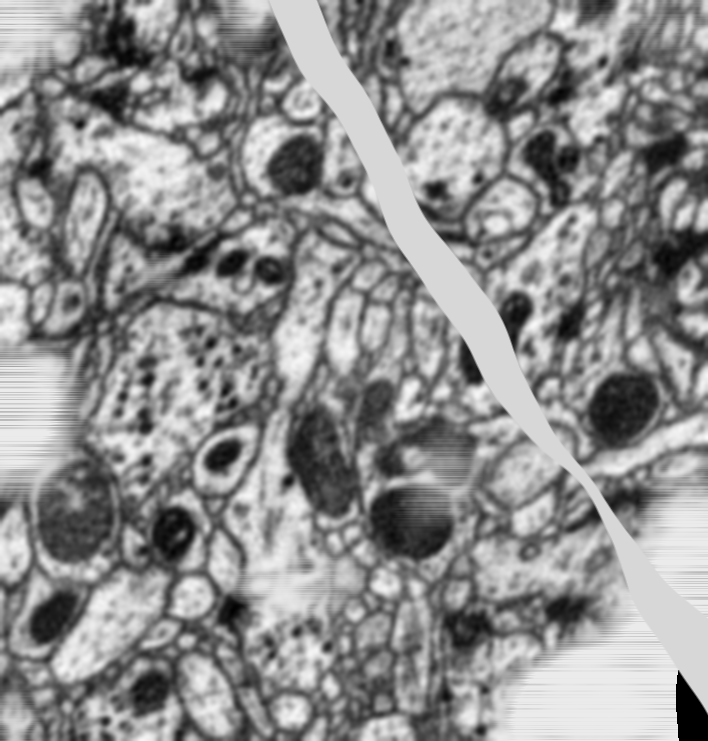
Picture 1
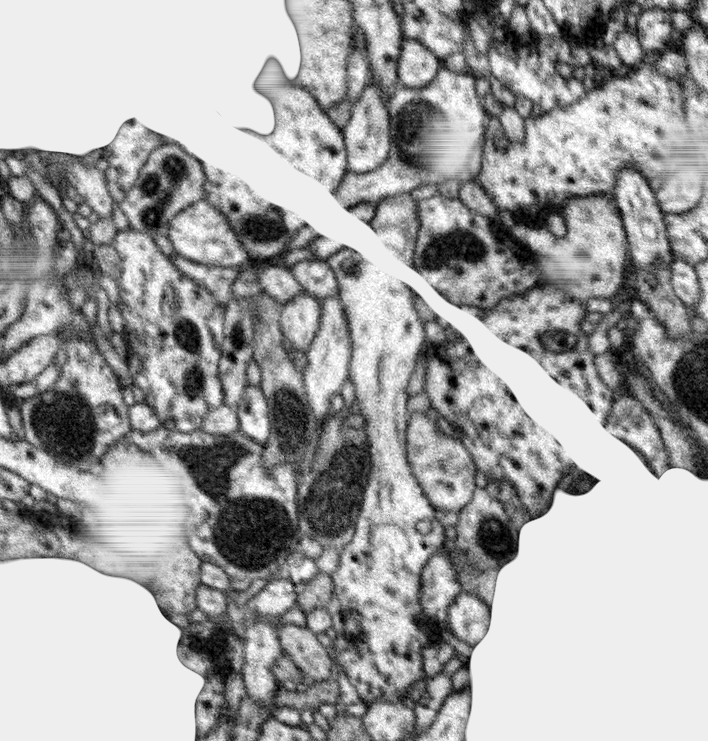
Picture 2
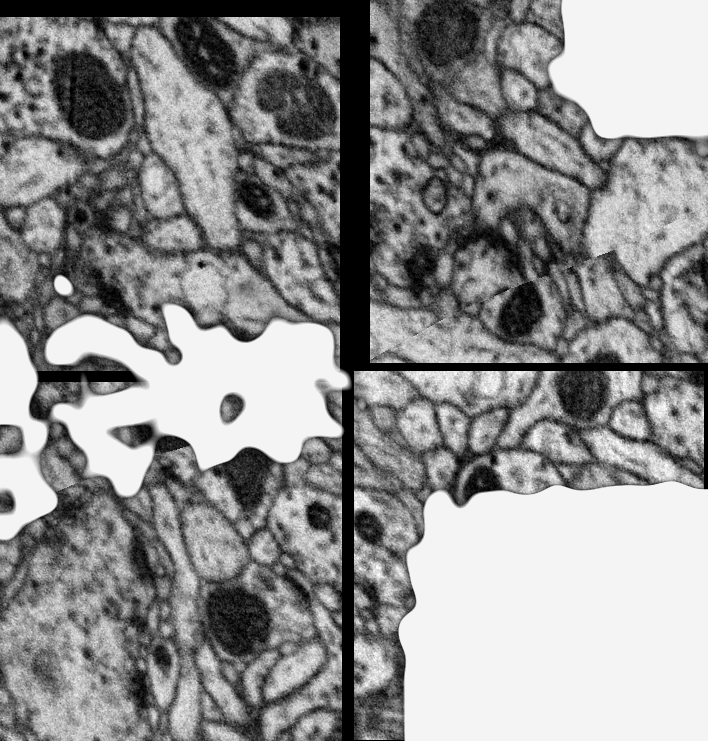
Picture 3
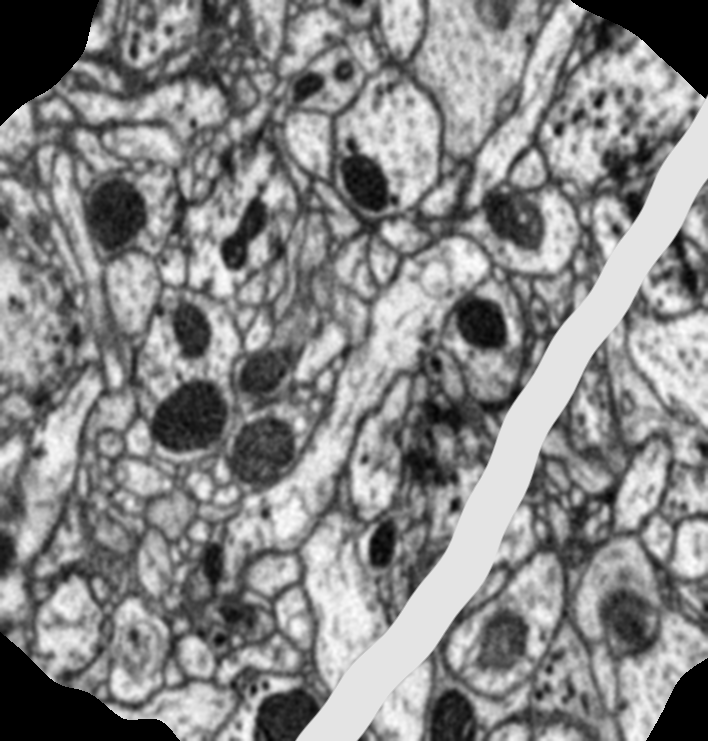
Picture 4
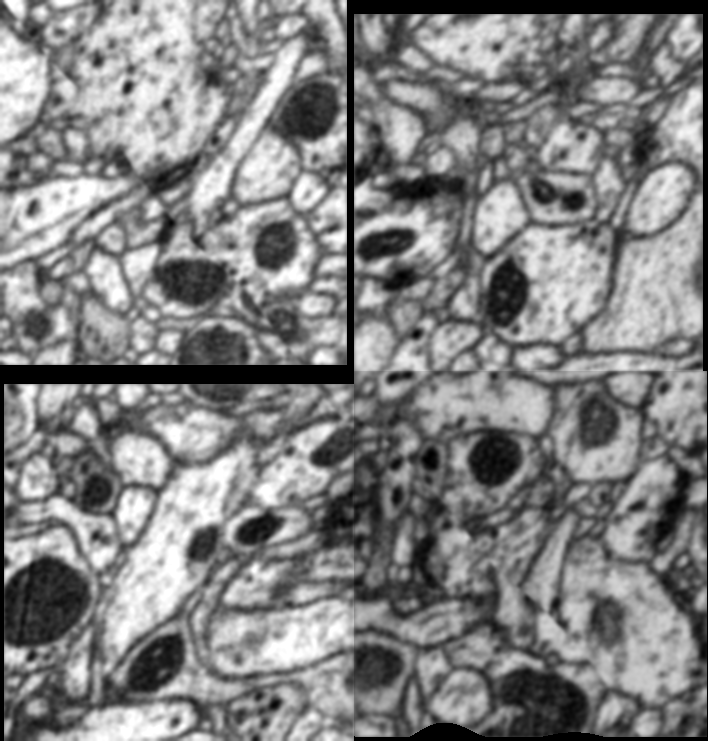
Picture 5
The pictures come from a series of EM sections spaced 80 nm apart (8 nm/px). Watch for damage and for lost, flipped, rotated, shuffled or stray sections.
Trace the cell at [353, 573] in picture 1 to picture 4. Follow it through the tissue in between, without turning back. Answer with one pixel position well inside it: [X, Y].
[173, 514]

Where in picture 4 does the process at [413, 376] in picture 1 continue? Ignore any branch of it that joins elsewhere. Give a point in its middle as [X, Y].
[254, 339]

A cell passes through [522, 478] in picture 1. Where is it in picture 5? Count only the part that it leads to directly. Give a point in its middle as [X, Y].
[267, 171]

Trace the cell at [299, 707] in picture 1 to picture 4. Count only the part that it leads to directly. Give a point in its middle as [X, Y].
[194, 659]

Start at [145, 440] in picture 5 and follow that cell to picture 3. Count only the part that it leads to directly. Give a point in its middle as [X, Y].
[178, 234]

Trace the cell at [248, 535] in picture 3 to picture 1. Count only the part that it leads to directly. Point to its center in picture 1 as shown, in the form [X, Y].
[413, 483]

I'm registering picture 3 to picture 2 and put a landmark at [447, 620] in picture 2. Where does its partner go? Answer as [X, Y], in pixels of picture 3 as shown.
[155, 209]

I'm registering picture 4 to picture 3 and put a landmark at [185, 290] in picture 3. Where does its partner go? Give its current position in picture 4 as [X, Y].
[271, 524]

